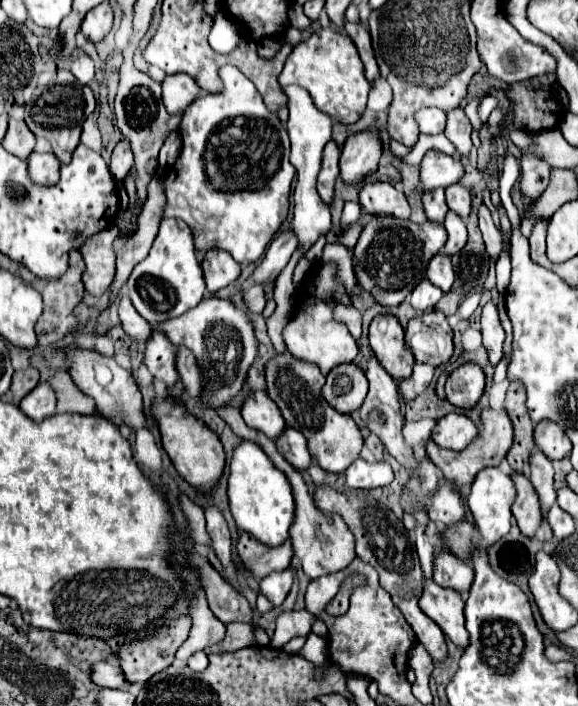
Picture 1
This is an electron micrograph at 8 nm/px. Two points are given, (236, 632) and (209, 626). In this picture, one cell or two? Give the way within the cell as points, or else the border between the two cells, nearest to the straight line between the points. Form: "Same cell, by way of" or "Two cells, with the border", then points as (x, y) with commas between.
Two cells, with the border (207, 652), (208, 648), (217, 646), (218, 644), (221, 644), (223, 642), (223, 639), (225, 638), (227, 632), (226, 626)

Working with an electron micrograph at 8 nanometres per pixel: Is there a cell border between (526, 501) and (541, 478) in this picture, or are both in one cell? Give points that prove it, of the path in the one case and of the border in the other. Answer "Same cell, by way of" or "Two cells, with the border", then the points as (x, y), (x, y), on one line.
Two cells, with the border (528, 476), (539, 496), (541, 511), (545, 516)

